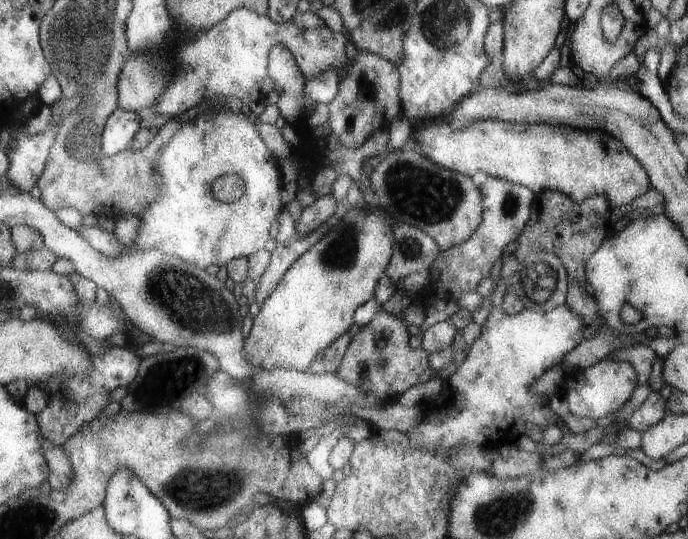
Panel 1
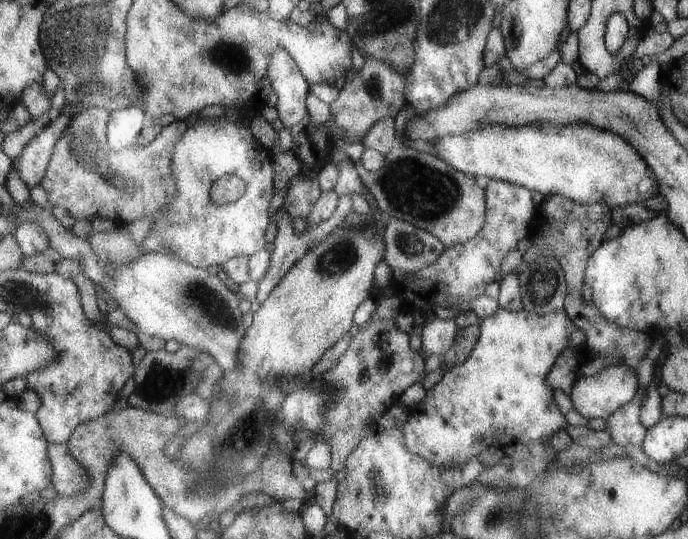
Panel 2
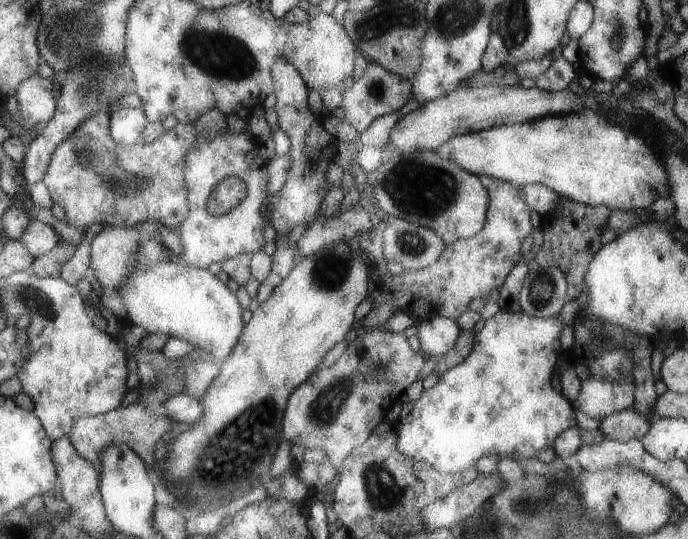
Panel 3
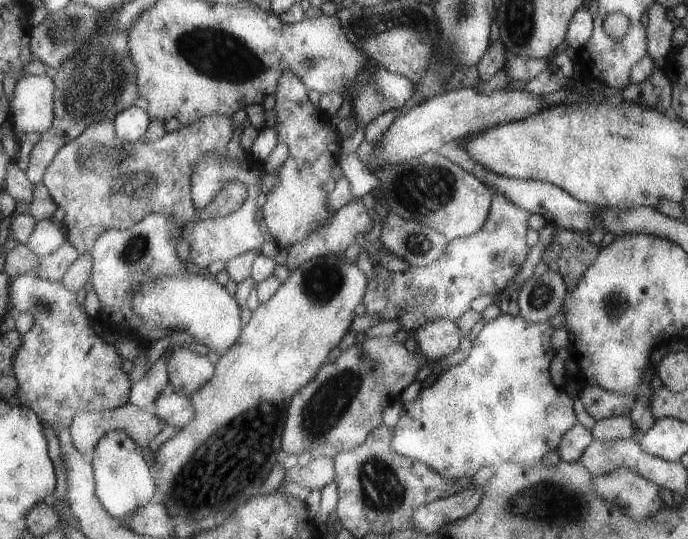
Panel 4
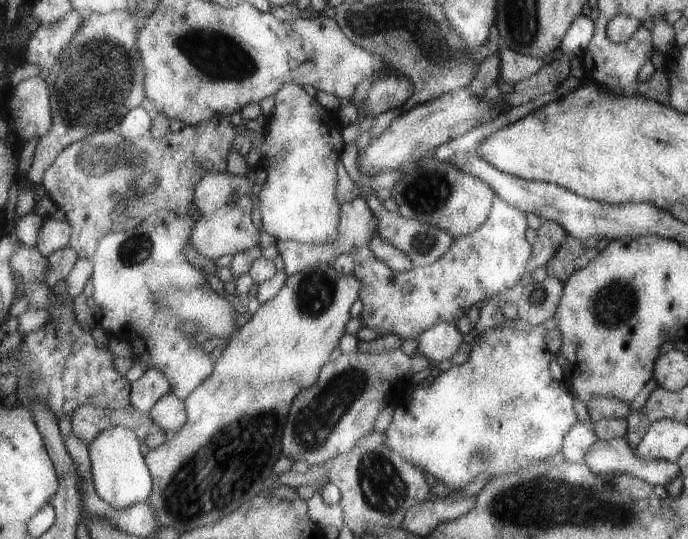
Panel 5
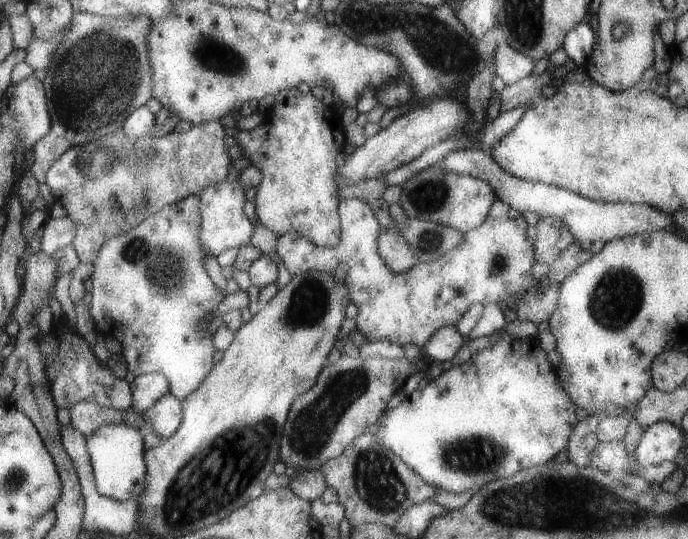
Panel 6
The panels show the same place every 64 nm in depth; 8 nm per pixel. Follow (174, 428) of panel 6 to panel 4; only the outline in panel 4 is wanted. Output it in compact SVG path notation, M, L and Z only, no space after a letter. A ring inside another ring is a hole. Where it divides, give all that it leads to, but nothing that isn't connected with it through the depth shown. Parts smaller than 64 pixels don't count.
M172 391L161 395L152 411L159 420L163 420L165 424L178 430L187 426L187 424L191 424L195 420L195 414L197 414L195 406L191 402L191 397Z

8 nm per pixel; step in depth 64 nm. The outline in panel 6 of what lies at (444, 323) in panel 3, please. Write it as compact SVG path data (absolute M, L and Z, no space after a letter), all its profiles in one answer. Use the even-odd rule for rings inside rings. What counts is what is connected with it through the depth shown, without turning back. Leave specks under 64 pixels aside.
M443 326L431 338L427 338L420 351L433 363L445 362L455 356L462 343L462 336L454 326Z

